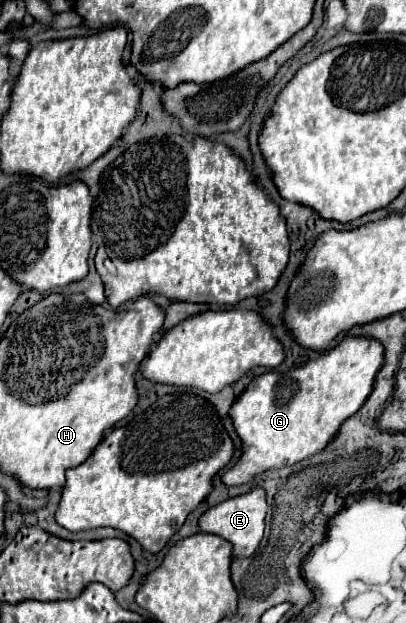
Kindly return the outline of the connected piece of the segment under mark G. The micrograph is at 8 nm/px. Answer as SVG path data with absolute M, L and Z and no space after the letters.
M346 335L334 349L294 371L256 377L230 409L244 453L240 463L222 475L222 481L226 485L244 485L268 469L292 467L322 453L340 425L356 415L368 399L382 363L384 345L380 341Z

